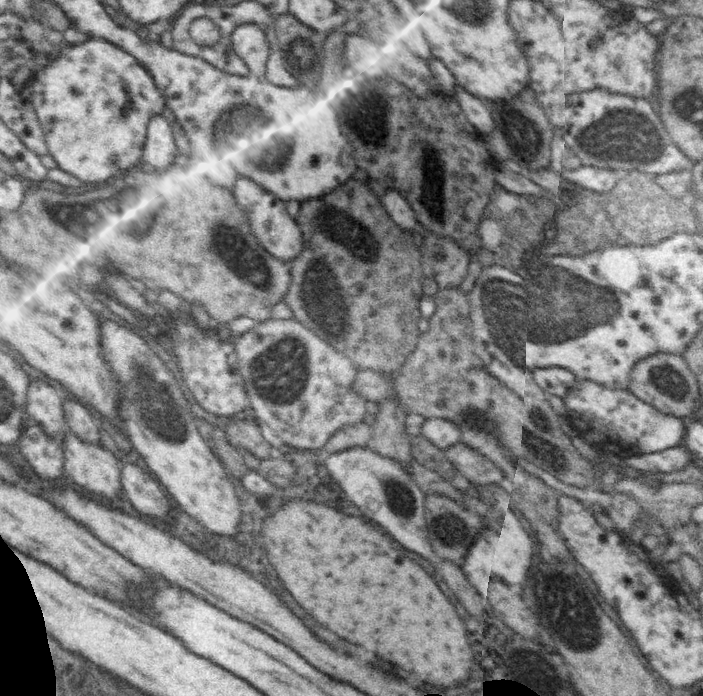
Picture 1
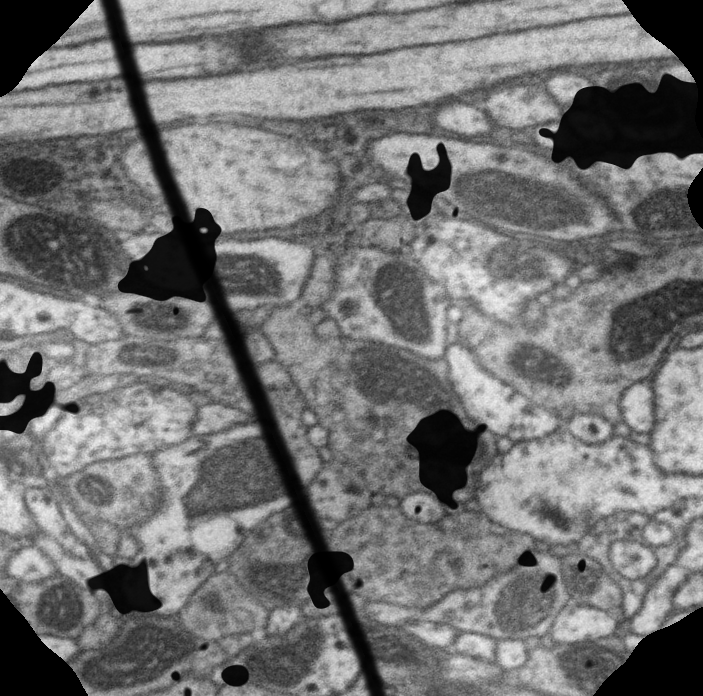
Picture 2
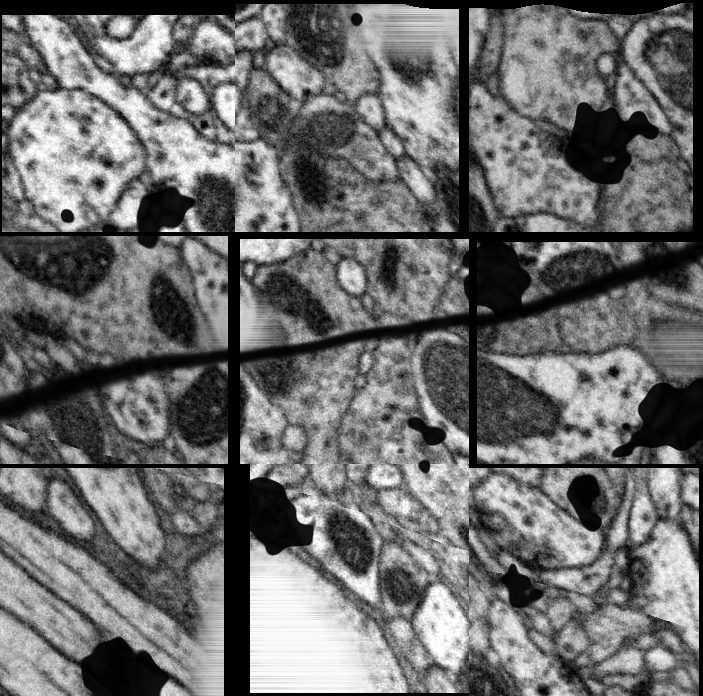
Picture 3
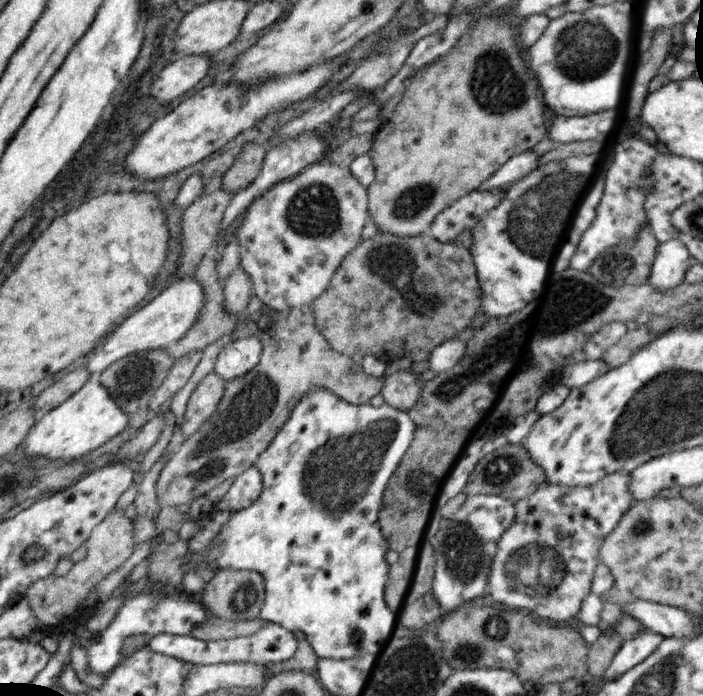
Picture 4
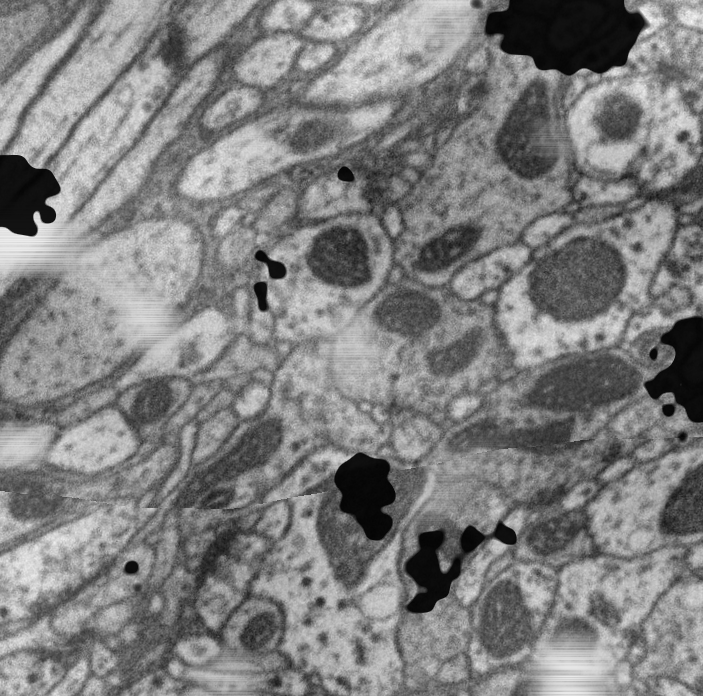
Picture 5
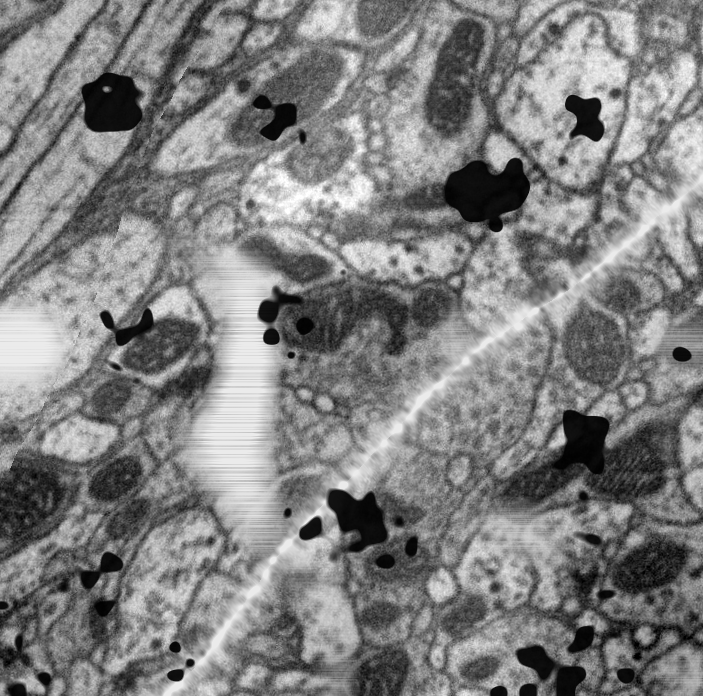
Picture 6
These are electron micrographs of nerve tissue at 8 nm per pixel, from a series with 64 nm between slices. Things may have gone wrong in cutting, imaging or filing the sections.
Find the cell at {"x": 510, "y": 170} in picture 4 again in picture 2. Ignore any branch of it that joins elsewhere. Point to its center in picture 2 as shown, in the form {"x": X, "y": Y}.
{"x": 593, "y": 430}

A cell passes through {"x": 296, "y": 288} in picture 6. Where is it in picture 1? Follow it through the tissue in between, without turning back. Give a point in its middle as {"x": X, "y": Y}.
{"x": 299, "y": 384}

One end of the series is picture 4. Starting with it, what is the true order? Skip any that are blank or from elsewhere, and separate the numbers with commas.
4, 5, 1, 3, 2, 6

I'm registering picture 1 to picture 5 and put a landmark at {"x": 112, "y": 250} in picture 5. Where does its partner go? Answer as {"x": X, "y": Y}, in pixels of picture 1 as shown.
{"x": 309, "y": 596}

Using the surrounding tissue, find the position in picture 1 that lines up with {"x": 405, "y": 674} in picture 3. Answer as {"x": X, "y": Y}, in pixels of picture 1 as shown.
{"x": 457, "y": 613}

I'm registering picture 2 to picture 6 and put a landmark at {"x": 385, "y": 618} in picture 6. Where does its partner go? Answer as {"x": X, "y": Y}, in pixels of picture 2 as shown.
{"x": 216, "y": 612}

